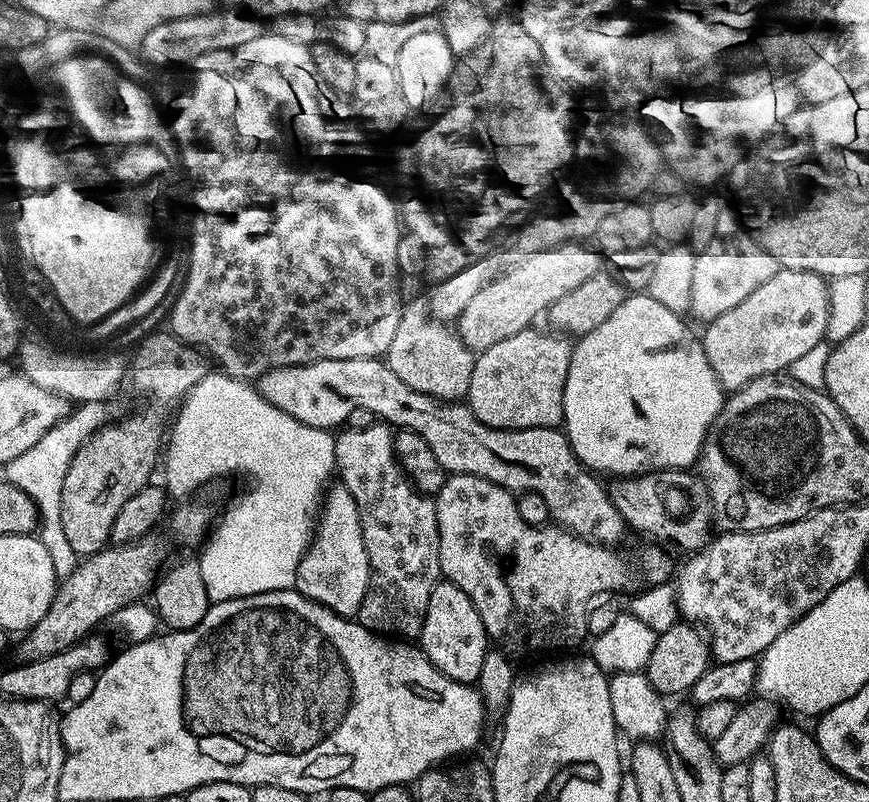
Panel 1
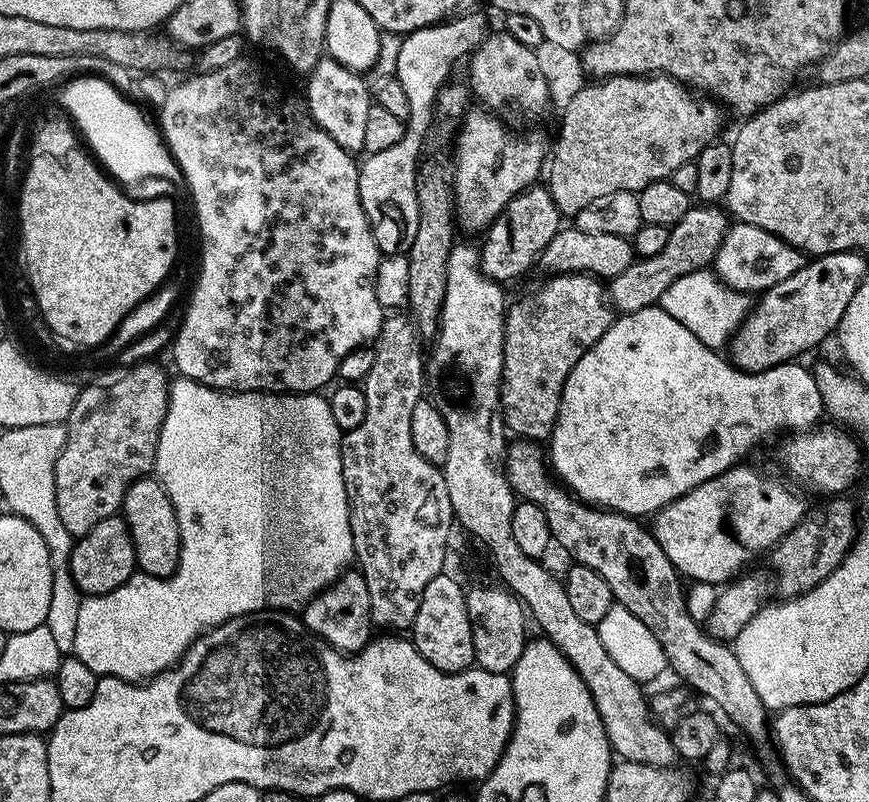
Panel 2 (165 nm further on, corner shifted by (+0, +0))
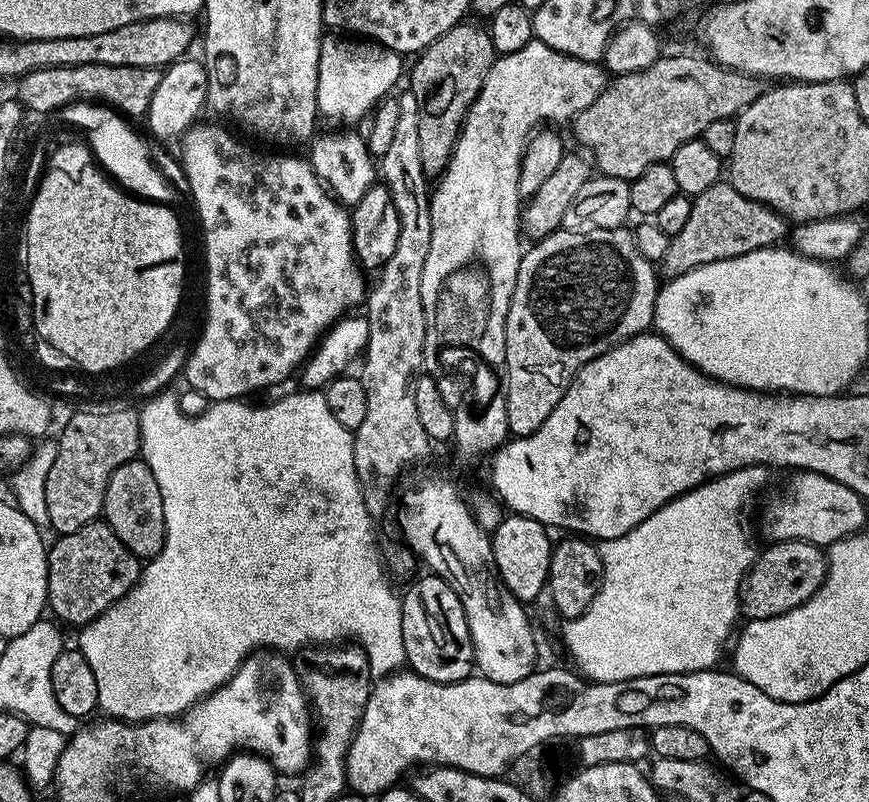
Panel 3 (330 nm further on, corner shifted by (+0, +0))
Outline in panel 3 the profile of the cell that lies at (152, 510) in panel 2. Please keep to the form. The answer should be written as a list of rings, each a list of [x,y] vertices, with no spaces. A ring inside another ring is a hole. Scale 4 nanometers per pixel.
[[[137,458],[118,466],[114,474],[110,474],[110,482],[106,482],[104,495],[103,523],[118,534],[122,546],[130,550],[136,559],[147,562],[154,559],[166,542],[166,514],[162,506],[162,490],[158,490],[158,478],[154,478],[154,470],[142,458]]]

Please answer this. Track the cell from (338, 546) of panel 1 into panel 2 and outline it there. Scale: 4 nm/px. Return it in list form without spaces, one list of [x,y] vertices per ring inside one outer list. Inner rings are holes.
[[[359,570],[344,572],[318,596],[313,596],[302,608],[302,619],[309,632],[319,636],[339,652],[355,654],[373,639],[374,625],[370,614],[370,590],[366,590],[366,578]]]

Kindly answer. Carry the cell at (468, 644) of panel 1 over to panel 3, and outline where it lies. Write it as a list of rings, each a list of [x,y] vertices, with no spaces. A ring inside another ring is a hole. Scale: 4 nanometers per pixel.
[[[424,574],[421,580],[415,580],[411,581],[413,584],[409,586],[408,593],[403,593],[400,602],[402,646],[407,667],[439,684],[468,679],[473,675],[476,655],[460,596],[435,574]]]

